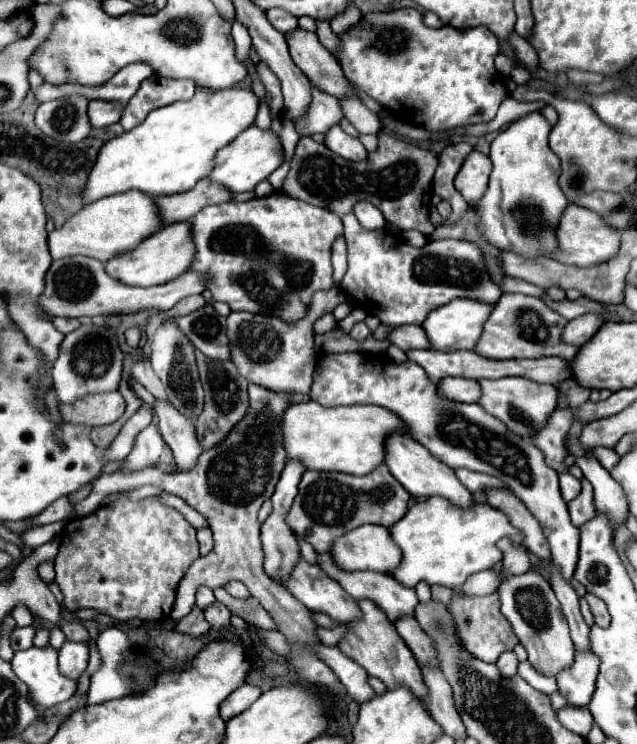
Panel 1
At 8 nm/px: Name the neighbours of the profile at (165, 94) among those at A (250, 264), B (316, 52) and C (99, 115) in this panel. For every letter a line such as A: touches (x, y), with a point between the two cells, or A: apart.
A: apart
B: apart
C: touches (121, 113)

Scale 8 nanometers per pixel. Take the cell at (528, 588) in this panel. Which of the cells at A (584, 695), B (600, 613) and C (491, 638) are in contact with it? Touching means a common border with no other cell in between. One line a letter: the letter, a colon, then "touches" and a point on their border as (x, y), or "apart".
A: touches (567, 665)
B: apart
C: touches (506, 618)

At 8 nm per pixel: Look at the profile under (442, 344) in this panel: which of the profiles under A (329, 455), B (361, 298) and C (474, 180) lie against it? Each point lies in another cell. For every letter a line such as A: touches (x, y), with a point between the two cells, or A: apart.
A: apart
B: touches (453, 299)
C: apart

